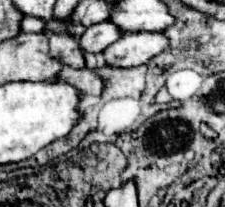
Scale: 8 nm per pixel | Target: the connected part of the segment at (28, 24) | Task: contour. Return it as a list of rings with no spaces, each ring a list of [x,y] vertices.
[[[24,17],[20,29],[24,33],[40,33],[44,29],[44,21],[38,21],[38,17]]]

